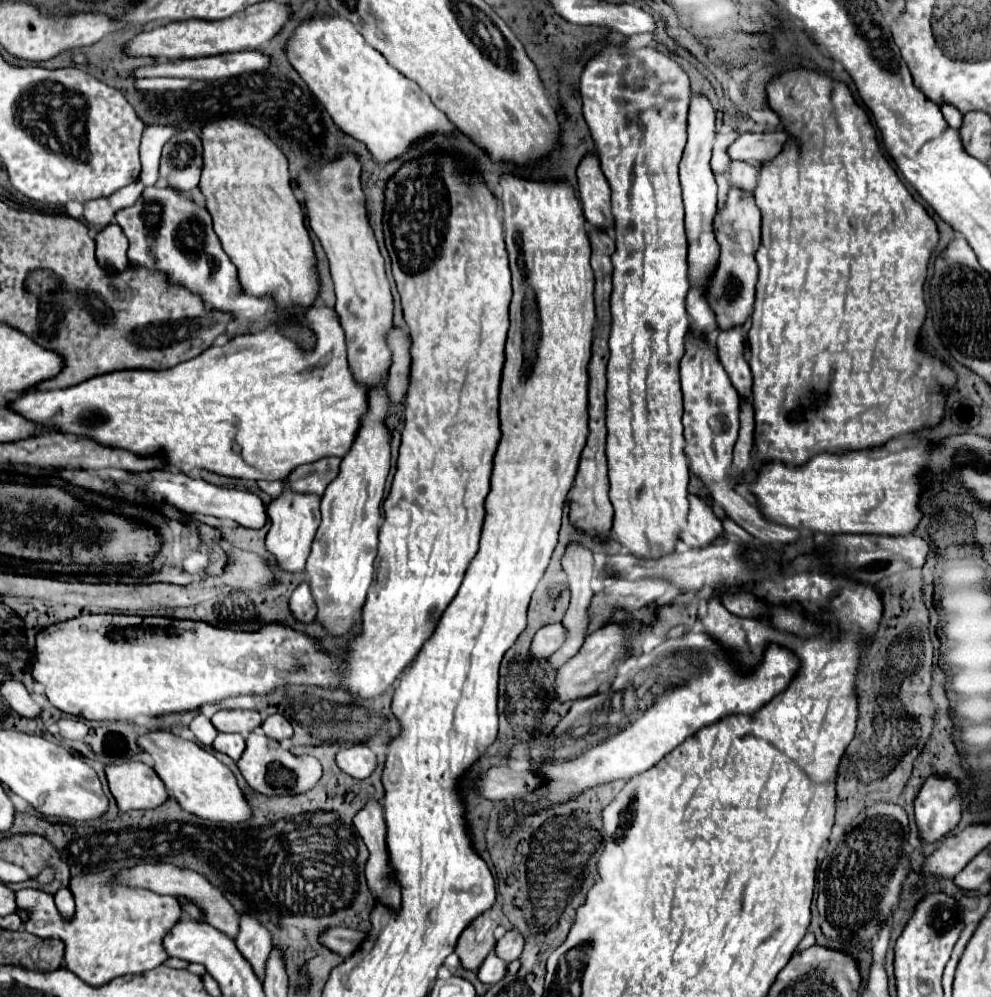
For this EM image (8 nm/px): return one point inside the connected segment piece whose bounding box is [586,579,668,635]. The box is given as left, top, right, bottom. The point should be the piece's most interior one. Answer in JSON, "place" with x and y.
{"place":[617,595]}

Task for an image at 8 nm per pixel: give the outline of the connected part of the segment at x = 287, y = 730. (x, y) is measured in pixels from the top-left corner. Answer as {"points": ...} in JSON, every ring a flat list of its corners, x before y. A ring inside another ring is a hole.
{"points":[[270,715,264,723,262,723,262,731,274,739,274,741,282,741,286,737,292,737,292,725,288,723,286,717,282,715]]}

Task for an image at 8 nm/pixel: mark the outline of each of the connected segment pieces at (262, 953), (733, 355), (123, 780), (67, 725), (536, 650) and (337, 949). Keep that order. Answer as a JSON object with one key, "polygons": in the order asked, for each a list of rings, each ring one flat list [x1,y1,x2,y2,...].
{"polygons":[[[242,917,240,933,236,937,236,947,252,965,256,977,260,981,264,981,266,963,268,963,268,957,272,951,272,939,268,937,268,931,258,921,252,921,252,917]],[[730,327,718,333,716,337,716,351,718,361,730,375,732,385,740,395,751,397,752,373,748,361,744,359,744,331,742,327]],[[128,761,106,767,108,787,122,811,156,809,168,801,168,791,162,779,146,763]],[[60,719,60,721,58,721,58,727,60,727,60,735,62,735,64,739,82,741,82,739,88,735,86,723,82,723,82,721,78,721,78,719]],[[554,623,554,625,542,627,538,633,536,633,534,643,532,643,532,655,536,659,542,659,544,655,552,655,554,651,558,651,564,645,568,631,562,623]],[[330,927,326,929,318,941,322,945,326,945,326,949,332,949,334,953,348,957,350,953,354,953,354,949,360,945,360,941,364,941,364,933,360,931,352,931,352,929,344,929,344,927]]]}

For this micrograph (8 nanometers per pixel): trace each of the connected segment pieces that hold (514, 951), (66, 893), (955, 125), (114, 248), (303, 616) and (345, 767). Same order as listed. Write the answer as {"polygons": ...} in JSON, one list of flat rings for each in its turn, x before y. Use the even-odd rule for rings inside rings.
{"polygons":[[[512,929,512,931,508,931,498,943,496,943,496,955,502,959,502,961,514,961,514,959,518,959,520,957,520,953,522,953,522,947,524,947,524,939,522,939,522,935,520,935,520,931,516,931,516,929]],[[60,889,60,891,54,895,54,903,56,903,56,909,58,909,60,917,70,923,70,921,74,919,74,913,76,913,76,905,74,905,72,891,70,891,70,889]],[[942,105,942,115,946,119,946,123,952,127,952,129,960,129,962,127,962,113,958,109,952,109,952,105]],[[108,225,96,235,96,259,102,269,110,271,124,271,128,267,128,239,124,237,118,225]],[[304,581,298,585,298,589,292,593,292,599,290,599,290,609,294,613,294,617,298,621,304,621,304,623,310,623,314,617,316,617,316,599,310,591,310,585]],[[352,745,350,749,340,749,334,761,340,771,354,779,366,779,376,767,376,757,366,745]]]}

